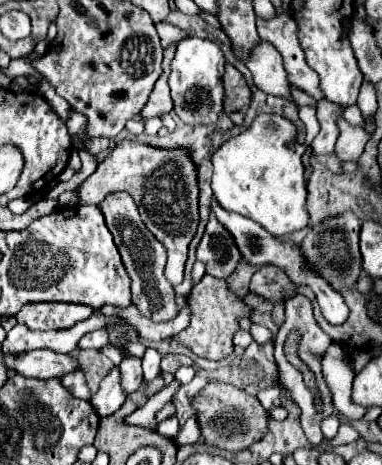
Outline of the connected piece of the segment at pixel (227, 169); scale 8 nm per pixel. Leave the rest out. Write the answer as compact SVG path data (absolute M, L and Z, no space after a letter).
M259 114L245 132L223 142L211 158L213 160L211 188L213 188L217 202L229 212L237 212L241 216L247 216L247 218L263 224L265 230L269 230L273 236L279 236L279 238L305 228L309 222L309 212L305 206L305 202L307 202L305 168L301 164L305 146L299 144L295 136L297 136L295 126L281 114Z

